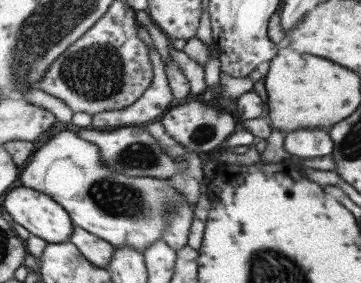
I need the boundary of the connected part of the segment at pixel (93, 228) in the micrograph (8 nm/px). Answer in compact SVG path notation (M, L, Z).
M70 130L58 132L38 148L38 152L30 157L26 165L21 166L19 185L45 192L55 198L69 212L76 227L85 228L116 247L132 247L144 252L154 242L163 239L170 214L180 208L185 198L168 179L130 176L110 170L101 155L98 145L82 139L78 134Z

